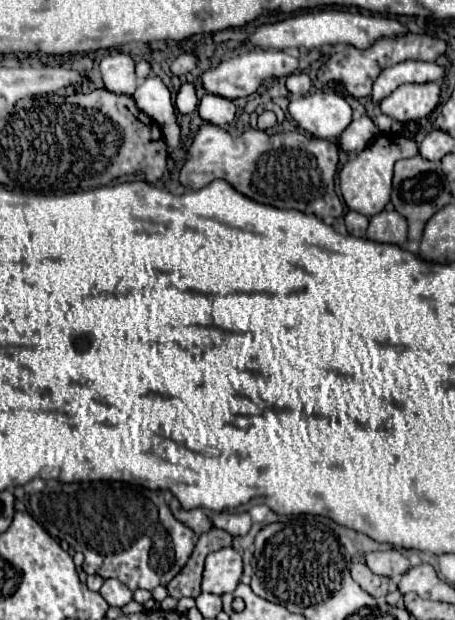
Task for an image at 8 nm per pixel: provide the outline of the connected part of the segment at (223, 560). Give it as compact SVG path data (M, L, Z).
M225 547L207 557L201 589L203 593L225 595L229 591L235 591L235 587L241 581L241 575L243 575L241 555L233 547Z

